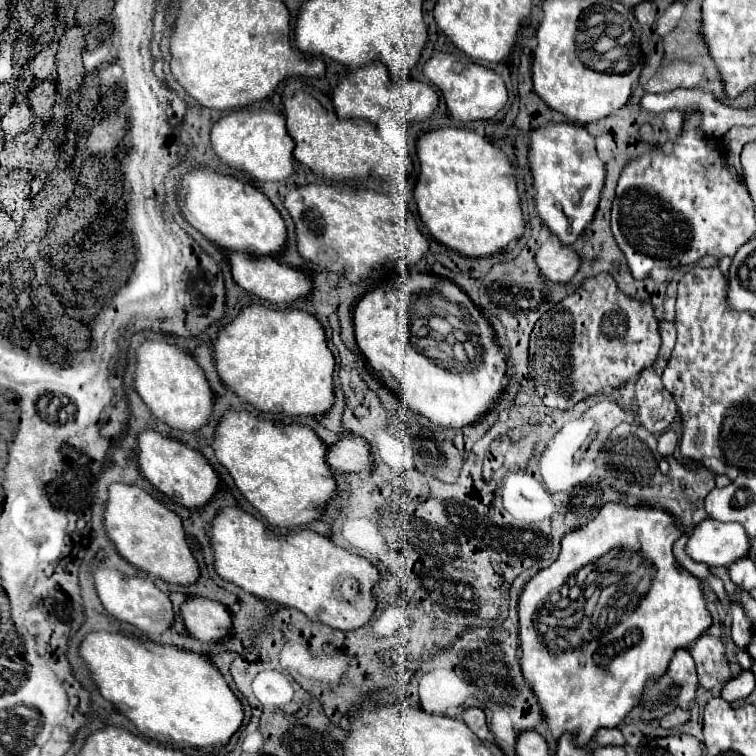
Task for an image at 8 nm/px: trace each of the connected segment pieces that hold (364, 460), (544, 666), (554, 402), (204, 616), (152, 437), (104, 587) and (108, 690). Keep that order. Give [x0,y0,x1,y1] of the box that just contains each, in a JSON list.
[[327,435,373,473],[519,503,711,745],[529,273,659,409],[181,597,231,641],[137,431,219,509],[93,569,175,635],[79,631,243,753]]

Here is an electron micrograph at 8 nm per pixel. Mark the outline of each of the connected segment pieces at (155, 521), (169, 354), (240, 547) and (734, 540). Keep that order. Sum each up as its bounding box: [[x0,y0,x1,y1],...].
[[105,485,199,585],[135,339,213,431],[207,507,379,631],[687,519,751,567]]

